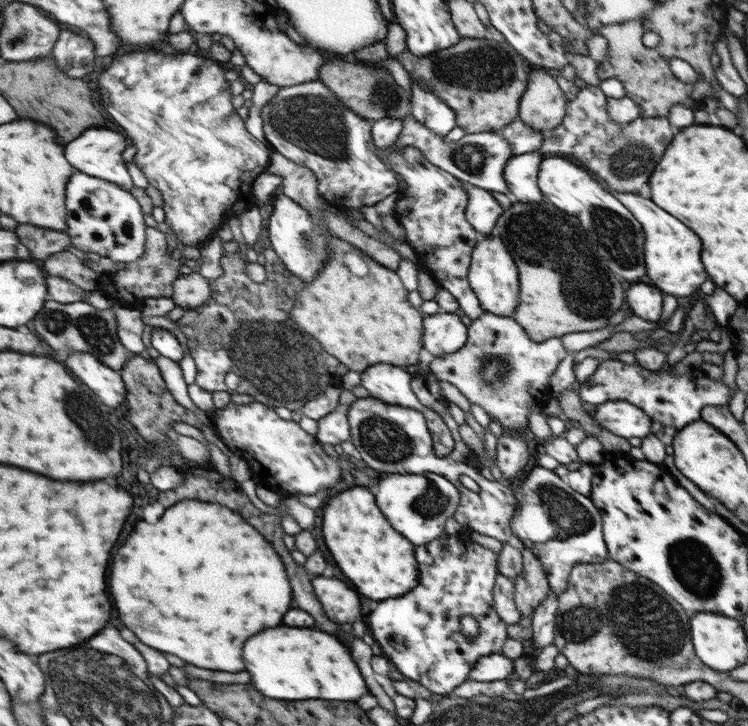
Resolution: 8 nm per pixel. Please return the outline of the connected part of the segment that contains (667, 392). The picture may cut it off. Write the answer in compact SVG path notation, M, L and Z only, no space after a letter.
M615 359L599 360L595 372L579 383L576 393L581 402L594 406L607 401L625 400L641 408L651 421L657 420L662 427L671 426L676 430L699 419L703 407L725 406L732 396L721 379L713 380L700 371L675 376L671 368L667 371L651 371L641 365L625 364Z

